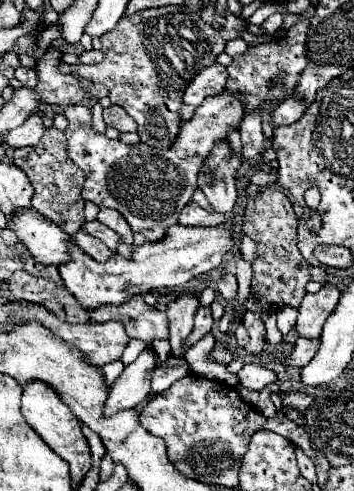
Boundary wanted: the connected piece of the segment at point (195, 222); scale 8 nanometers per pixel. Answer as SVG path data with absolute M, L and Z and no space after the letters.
M189 201L179 215L179 223L189 225L189 227L207 227L207 225L217 225L223 221L225 221L225 217L221 217L219 213L213 213L213 215L207 213L195 201Z

